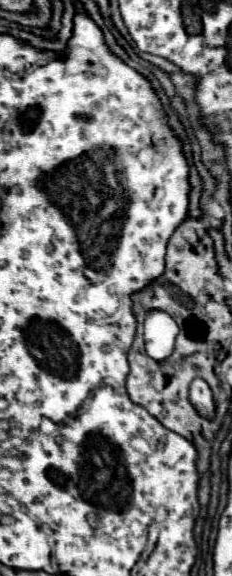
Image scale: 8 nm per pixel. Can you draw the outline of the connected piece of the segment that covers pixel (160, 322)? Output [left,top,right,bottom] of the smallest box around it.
[145,309,179,359]

